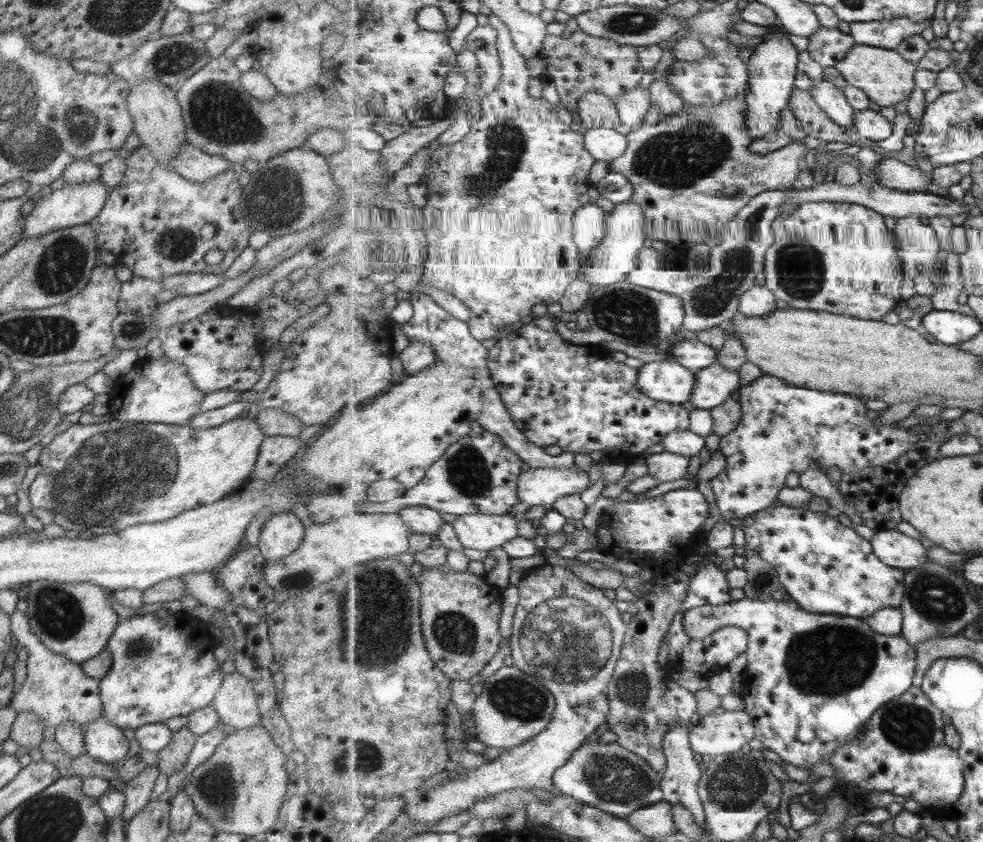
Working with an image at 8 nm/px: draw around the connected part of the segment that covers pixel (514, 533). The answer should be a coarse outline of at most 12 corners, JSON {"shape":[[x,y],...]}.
{"shape":[[508,515],[452,523],[464,547],[493,550],[519,537]]}

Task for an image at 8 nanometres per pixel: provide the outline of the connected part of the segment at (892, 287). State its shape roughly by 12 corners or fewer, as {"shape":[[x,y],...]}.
{"shape":[[805,202],[772,224],[766,288],[883,320],[904,266],[885,218]]}

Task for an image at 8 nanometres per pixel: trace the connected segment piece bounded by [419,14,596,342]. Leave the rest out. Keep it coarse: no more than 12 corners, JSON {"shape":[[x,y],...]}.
{"shape":[[501,80],[431,155],[421,283],[499,338],[579,277],[596,160]]}

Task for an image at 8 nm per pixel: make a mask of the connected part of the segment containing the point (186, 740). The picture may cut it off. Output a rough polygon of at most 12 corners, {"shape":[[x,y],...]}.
{"shape":[[183,726],[157,752],[159,773],[179,772],[196,741]]}

